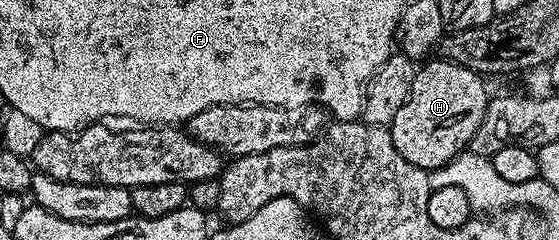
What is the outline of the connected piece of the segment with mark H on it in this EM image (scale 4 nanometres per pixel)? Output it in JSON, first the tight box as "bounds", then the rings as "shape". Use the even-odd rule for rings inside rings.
{"bounds":[388,61,491,172],"shape":[[[433,61],[418,69],[403,108],[395,112],[395,120],[388,127],[399,156],[426,172],[448,167],[456,159],[453,157],[468,147],[491,101],[482,75],[454,62]]]}

